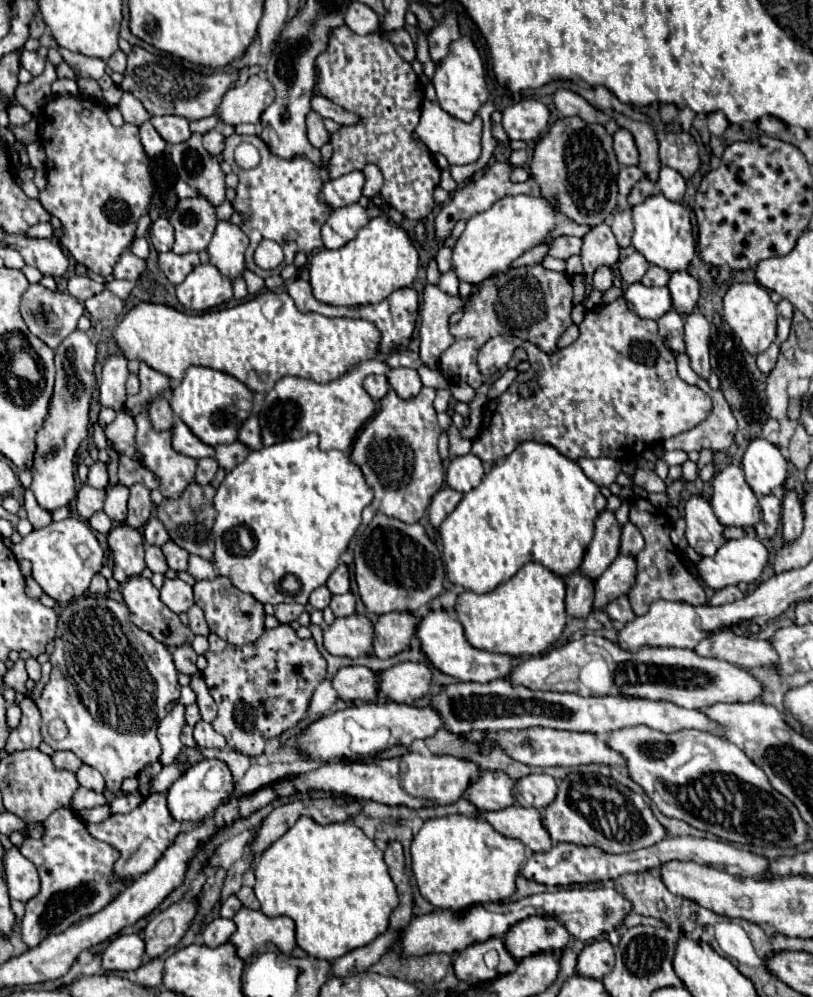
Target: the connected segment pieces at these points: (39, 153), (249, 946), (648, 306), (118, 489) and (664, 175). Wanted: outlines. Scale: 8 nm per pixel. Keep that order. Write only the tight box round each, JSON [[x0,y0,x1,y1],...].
[[22,142,44,170],[230,908,296,960],[624,282,672,320],[104,486,128,522],[658,166,686,202]]

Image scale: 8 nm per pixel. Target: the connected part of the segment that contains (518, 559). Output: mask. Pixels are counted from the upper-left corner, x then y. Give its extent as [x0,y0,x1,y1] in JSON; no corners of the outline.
[440,442,606,594]

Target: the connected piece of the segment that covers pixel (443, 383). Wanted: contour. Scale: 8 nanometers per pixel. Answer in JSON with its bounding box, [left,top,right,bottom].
[418,366,450,390]

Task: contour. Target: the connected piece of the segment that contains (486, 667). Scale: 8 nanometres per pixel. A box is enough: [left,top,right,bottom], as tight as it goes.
[416,610,514,682]

